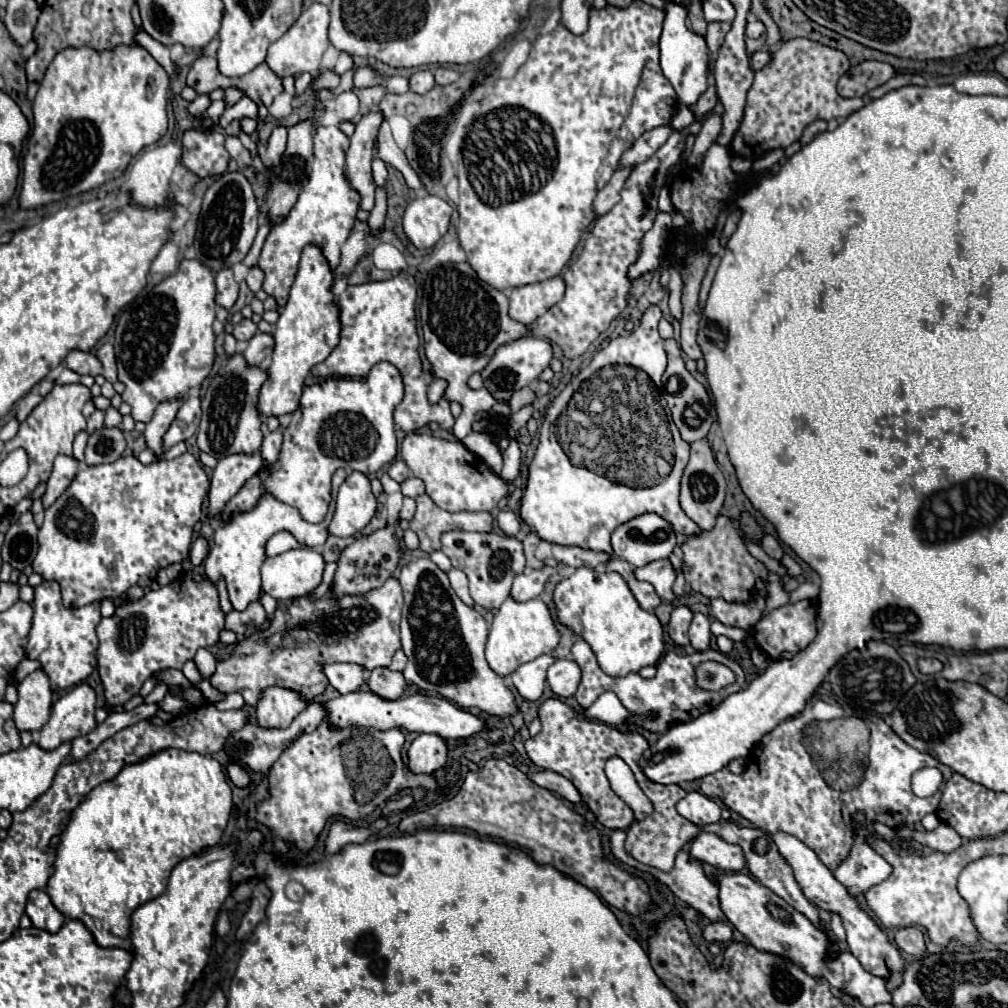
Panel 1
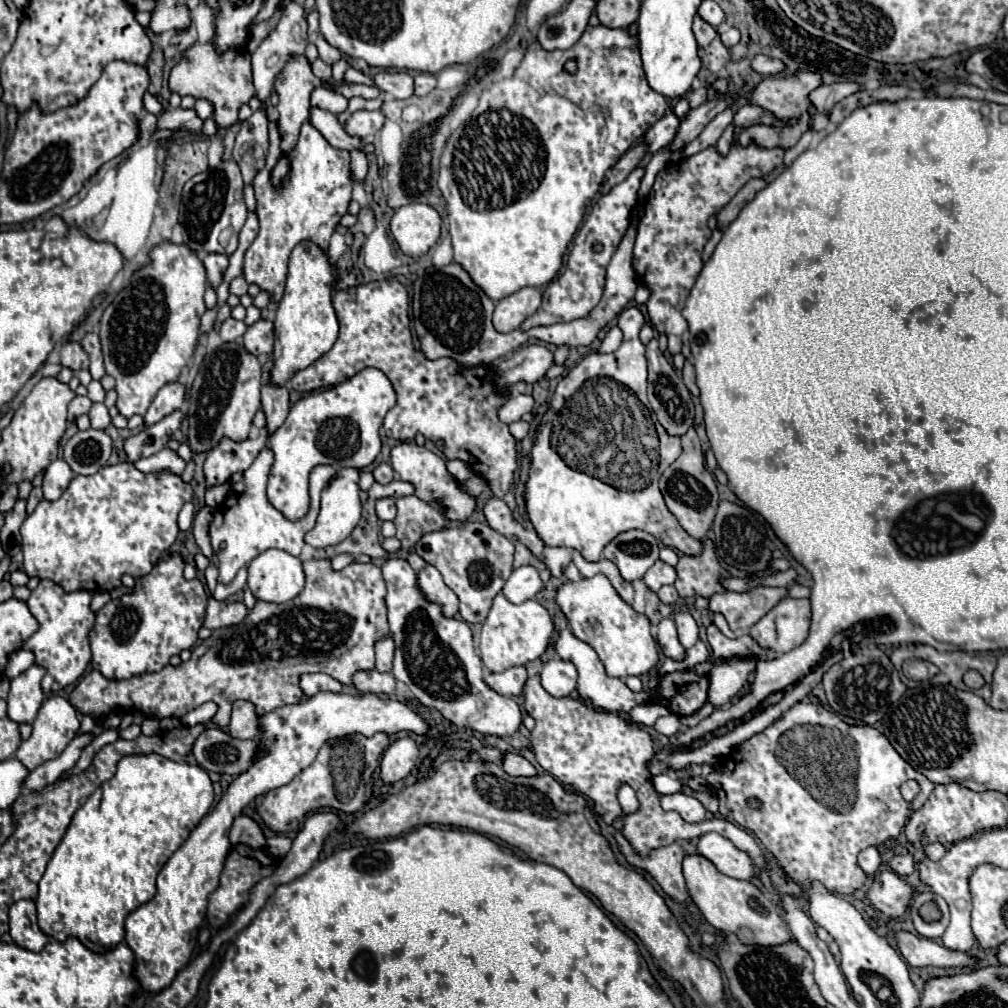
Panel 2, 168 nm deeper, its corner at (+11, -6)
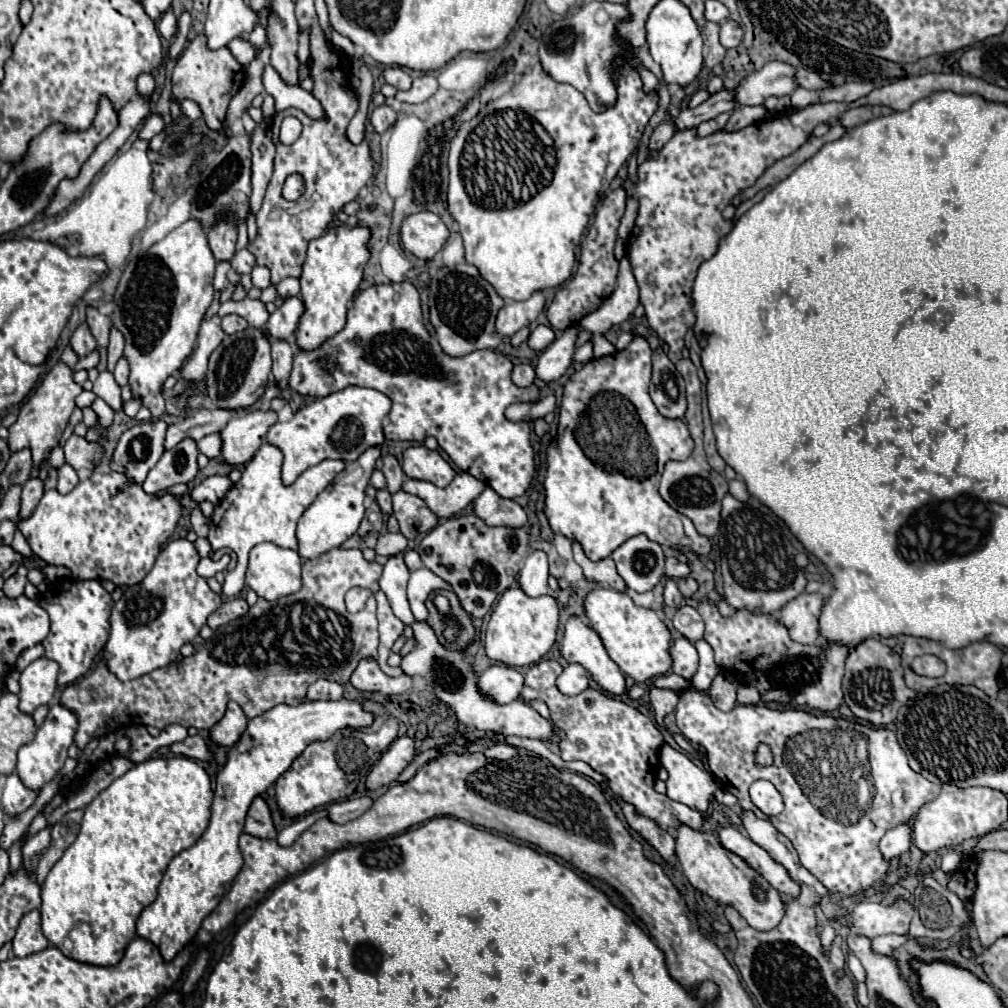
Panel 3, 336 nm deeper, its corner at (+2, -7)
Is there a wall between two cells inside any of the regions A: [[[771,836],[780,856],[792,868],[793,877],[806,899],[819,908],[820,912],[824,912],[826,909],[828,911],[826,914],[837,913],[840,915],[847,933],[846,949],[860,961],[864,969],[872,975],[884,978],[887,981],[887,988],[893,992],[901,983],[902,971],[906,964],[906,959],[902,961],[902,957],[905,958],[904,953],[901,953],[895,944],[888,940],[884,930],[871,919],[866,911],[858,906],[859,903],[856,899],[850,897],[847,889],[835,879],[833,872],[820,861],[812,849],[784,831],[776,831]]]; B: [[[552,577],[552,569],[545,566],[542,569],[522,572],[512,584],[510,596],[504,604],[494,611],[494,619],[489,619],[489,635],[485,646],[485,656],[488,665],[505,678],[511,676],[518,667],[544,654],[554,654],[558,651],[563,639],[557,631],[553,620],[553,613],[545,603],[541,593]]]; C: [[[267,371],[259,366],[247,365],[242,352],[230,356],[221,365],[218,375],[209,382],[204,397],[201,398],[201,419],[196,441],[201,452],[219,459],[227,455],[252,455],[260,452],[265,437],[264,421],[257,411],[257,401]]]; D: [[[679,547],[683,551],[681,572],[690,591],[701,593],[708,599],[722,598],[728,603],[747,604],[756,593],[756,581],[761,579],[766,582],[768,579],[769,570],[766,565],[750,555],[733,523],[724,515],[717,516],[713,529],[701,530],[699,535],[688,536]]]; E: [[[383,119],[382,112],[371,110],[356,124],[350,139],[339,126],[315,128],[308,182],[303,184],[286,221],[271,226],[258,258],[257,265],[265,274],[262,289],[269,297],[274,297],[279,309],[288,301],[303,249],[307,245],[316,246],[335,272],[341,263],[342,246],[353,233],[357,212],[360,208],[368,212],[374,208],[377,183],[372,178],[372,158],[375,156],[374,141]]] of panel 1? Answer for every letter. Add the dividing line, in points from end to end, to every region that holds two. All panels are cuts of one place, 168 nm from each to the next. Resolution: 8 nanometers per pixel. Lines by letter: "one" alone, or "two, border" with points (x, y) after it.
A: one
B: two, border (540, 597), (531, 598), (524, 602), (518, 602), (509, 598)
C: one
D: one
E: two, border (350, 139), (344, 155), (344, 175), (347, 182), (359, 195), (359, 205), (361, 207)

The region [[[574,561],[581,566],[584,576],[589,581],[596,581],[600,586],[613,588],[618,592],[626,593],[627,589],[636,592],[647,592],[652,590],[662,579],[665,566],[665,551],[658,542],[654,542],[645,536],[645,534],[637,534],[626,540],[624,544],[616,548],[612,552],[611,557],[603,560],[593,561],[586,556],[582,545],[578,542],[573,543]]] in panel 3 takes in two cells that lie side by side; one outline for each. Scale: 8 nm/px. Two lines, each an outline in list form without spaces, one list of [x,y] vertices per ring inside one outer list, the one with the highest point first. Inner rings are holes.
[[[637,534],[626,540],[612,552],[611,557],[627,589],[639,593],[652,590],[665,574],[664,547],[645,534]]]
[[[578,542],[573,543],[573,555],[574,561],[581,566],[587,580],[596,581],[600,586],[607,586],[618,592],[626,593],[627,584],[622,576],[618,575],[612,557],[597,561],[590,560]]]

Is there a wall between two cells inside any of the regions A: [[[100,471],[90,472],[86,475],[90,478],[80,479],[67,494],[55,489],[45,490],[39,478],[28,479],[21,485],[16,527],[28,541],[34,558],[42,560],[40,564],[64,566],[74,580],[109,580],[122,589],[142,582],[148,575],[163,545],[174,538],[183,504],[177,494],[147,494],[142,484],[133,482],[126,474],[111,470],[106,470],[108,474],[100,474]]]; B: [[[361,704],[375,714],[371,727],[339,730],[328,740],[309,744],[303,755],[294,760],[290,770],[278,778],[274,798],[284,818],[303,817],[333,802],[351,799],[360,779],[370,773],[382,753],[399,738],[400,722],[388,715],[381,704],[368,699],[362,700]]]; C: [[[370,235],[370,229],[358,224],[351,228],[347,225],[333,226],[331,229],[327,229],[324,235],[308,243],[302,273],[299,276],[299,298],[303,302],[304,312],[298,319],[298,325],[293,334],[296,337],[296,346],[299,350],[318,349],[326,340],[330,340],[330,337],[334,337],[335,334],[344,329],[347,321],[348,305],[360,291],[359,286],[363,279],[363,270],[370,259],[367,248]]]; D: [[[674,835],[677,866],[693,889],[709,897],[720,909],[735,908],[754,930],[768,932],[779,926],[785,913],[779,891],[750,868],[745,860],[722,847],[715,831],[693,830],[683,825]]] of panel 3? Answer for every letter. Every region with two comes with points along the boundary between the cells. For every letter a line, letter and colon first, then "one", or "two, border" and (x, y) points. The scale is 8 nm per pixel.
A: two, border (45, 490), (31, 514), (18, 521)
B: one
C: one
D: one

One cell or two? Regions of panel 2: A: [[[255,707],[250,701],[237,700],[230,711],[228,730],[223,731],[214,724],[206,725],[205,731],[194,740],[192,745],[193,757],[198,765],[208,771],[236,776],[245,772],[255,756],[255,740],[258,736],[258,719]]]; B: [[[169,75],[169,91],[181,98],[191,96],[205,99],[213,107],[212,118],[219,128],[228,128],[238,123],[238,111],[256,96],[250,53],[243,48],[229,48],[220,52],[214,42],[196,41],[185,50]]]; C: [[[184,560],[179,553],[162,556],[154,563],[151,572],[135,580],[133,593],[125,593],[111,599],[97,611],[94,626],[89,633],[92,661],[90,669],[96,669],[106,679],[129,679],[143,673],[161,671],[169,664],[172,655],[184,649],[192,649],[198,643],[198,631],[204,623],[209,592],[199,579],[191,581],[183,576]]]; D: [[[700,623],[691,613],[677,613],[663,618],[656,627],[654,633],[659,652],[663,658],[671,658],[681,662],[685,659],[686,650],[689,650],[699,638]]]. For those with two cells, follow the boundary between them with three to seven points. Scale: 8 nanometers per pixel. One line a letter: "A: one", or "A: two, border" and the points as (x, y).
A: two, border (226, 731), (235, 738), (251, 738), (254, 741)
B: one
C: one
D: two, border (672, 616), (677, 638), (686, 649)

